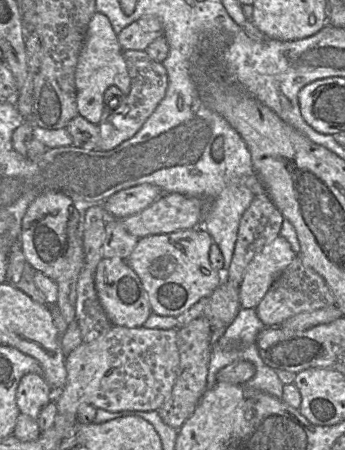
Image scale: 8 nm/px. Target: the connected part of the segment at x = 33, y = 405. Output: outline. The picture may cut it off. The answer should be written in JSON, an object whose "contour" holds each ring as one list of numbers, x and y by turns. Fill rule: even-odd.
{"contour":[[27,373,22,376,16,391,20,413,37,419,40,411,53,399,53,390,42,375]]}

